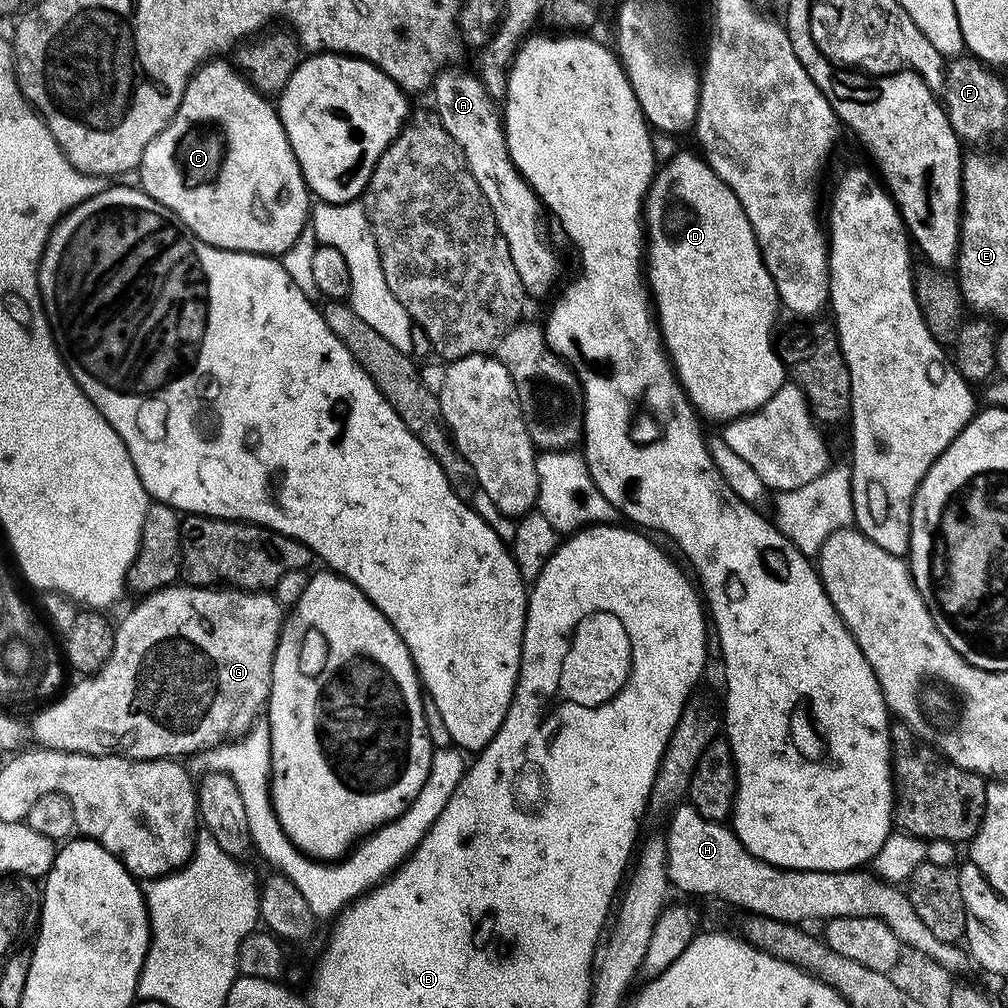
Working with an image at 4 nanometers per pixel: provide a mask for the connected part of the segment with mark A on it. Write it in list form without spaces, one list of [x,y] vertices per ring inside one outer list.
[[[441,71],[440,75],[432,81],[430,95],[436,103],[435,114],[450,134],[450,138],[454,138],[454,142],[462,150],[470,174],[474,174],[474,182],[478,182],[486,202],[490,202],[494,222],[502,238],[506,238],[506,246],[510,246],[510,259],[514,262],[514,270],[518,270],[518,278],[522,278],[525,293],[529,297],[544,296],[548,292],[548,287],[556,280],[556,256],[548,249],[548,244],[544,241],[544,228],[540,225],[540,212],[542,216],[540,199],[536,197],[536,192],[529,188],[523,176],[516,171],[512,159],[508,157],[508,147],[504,141],[504,122],[497,101],[485,90],[479,75],[472,73],[471,76],[468,72],[452,71]]]

